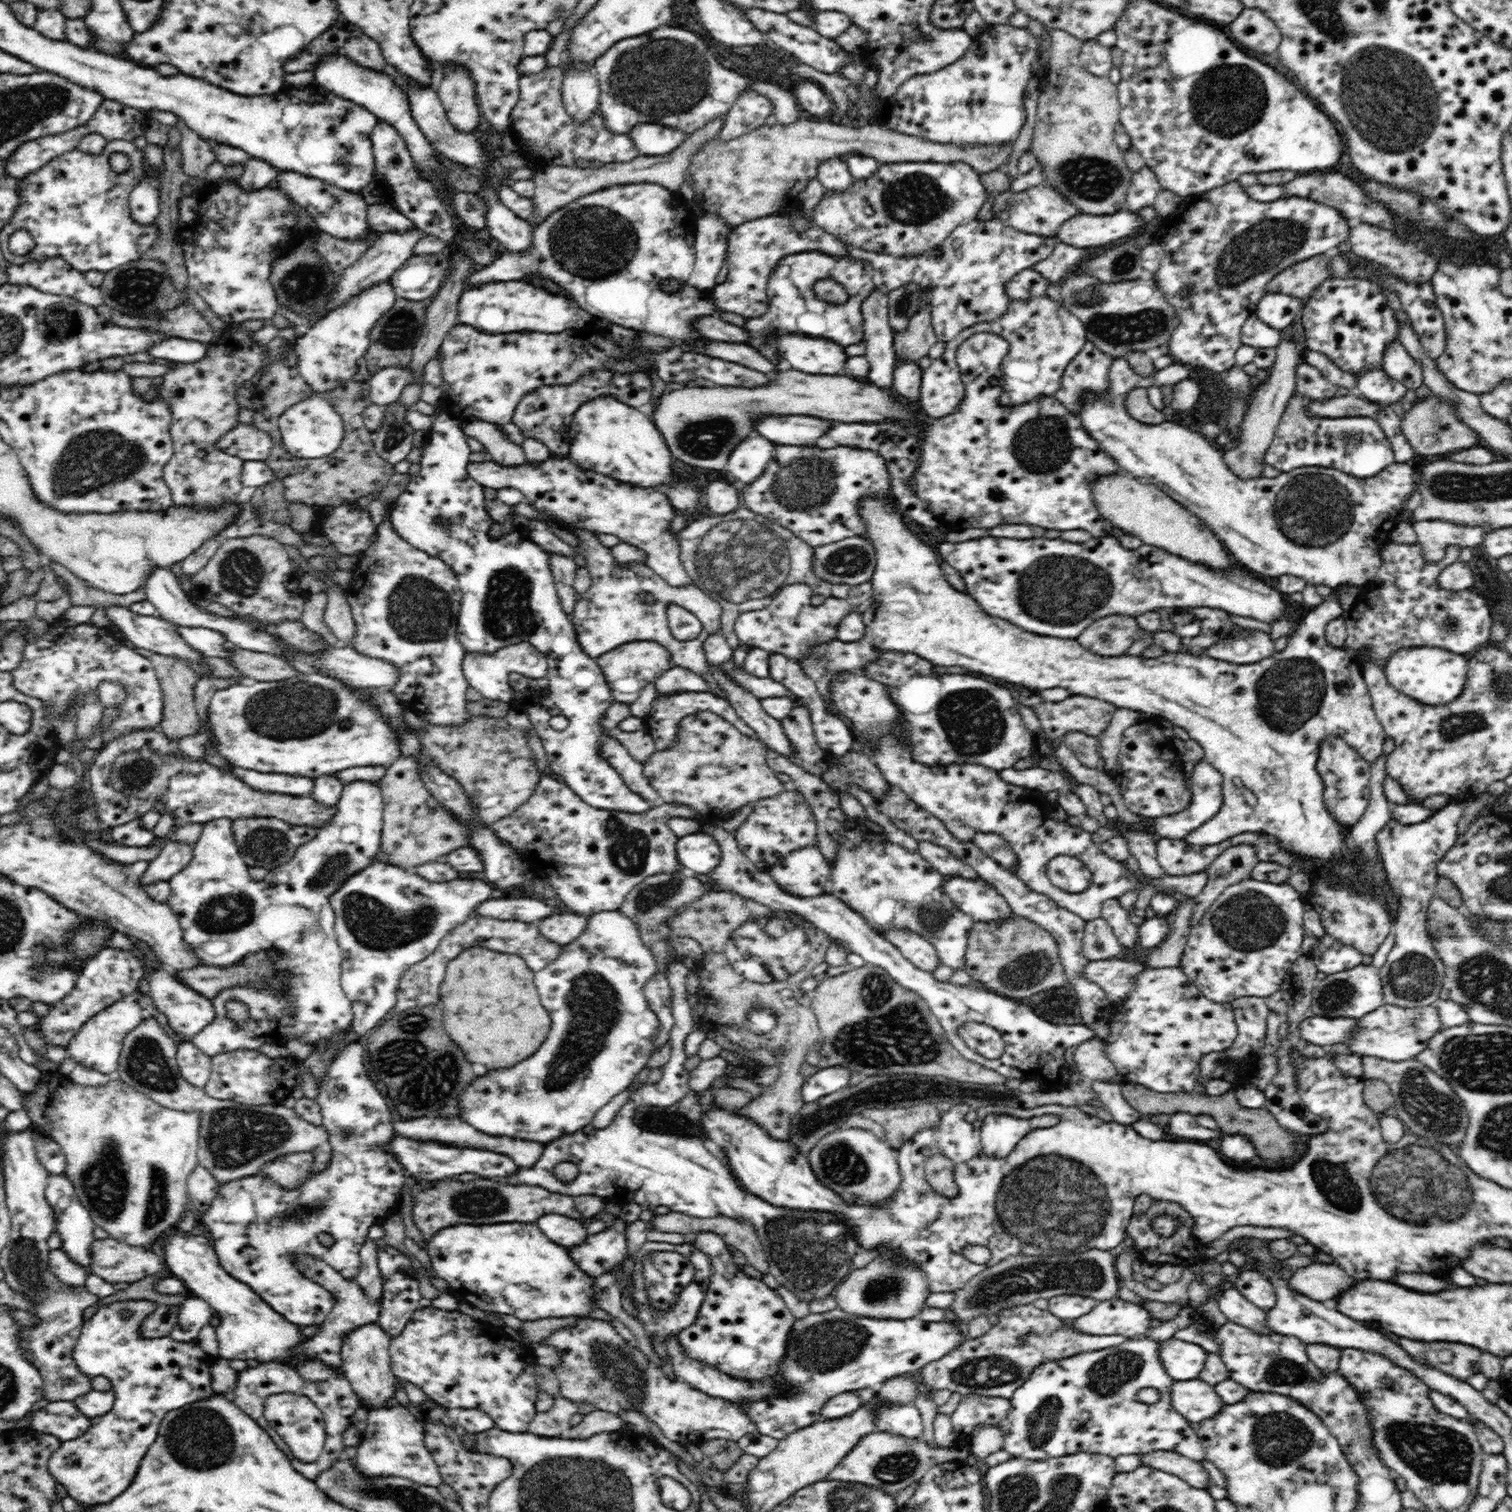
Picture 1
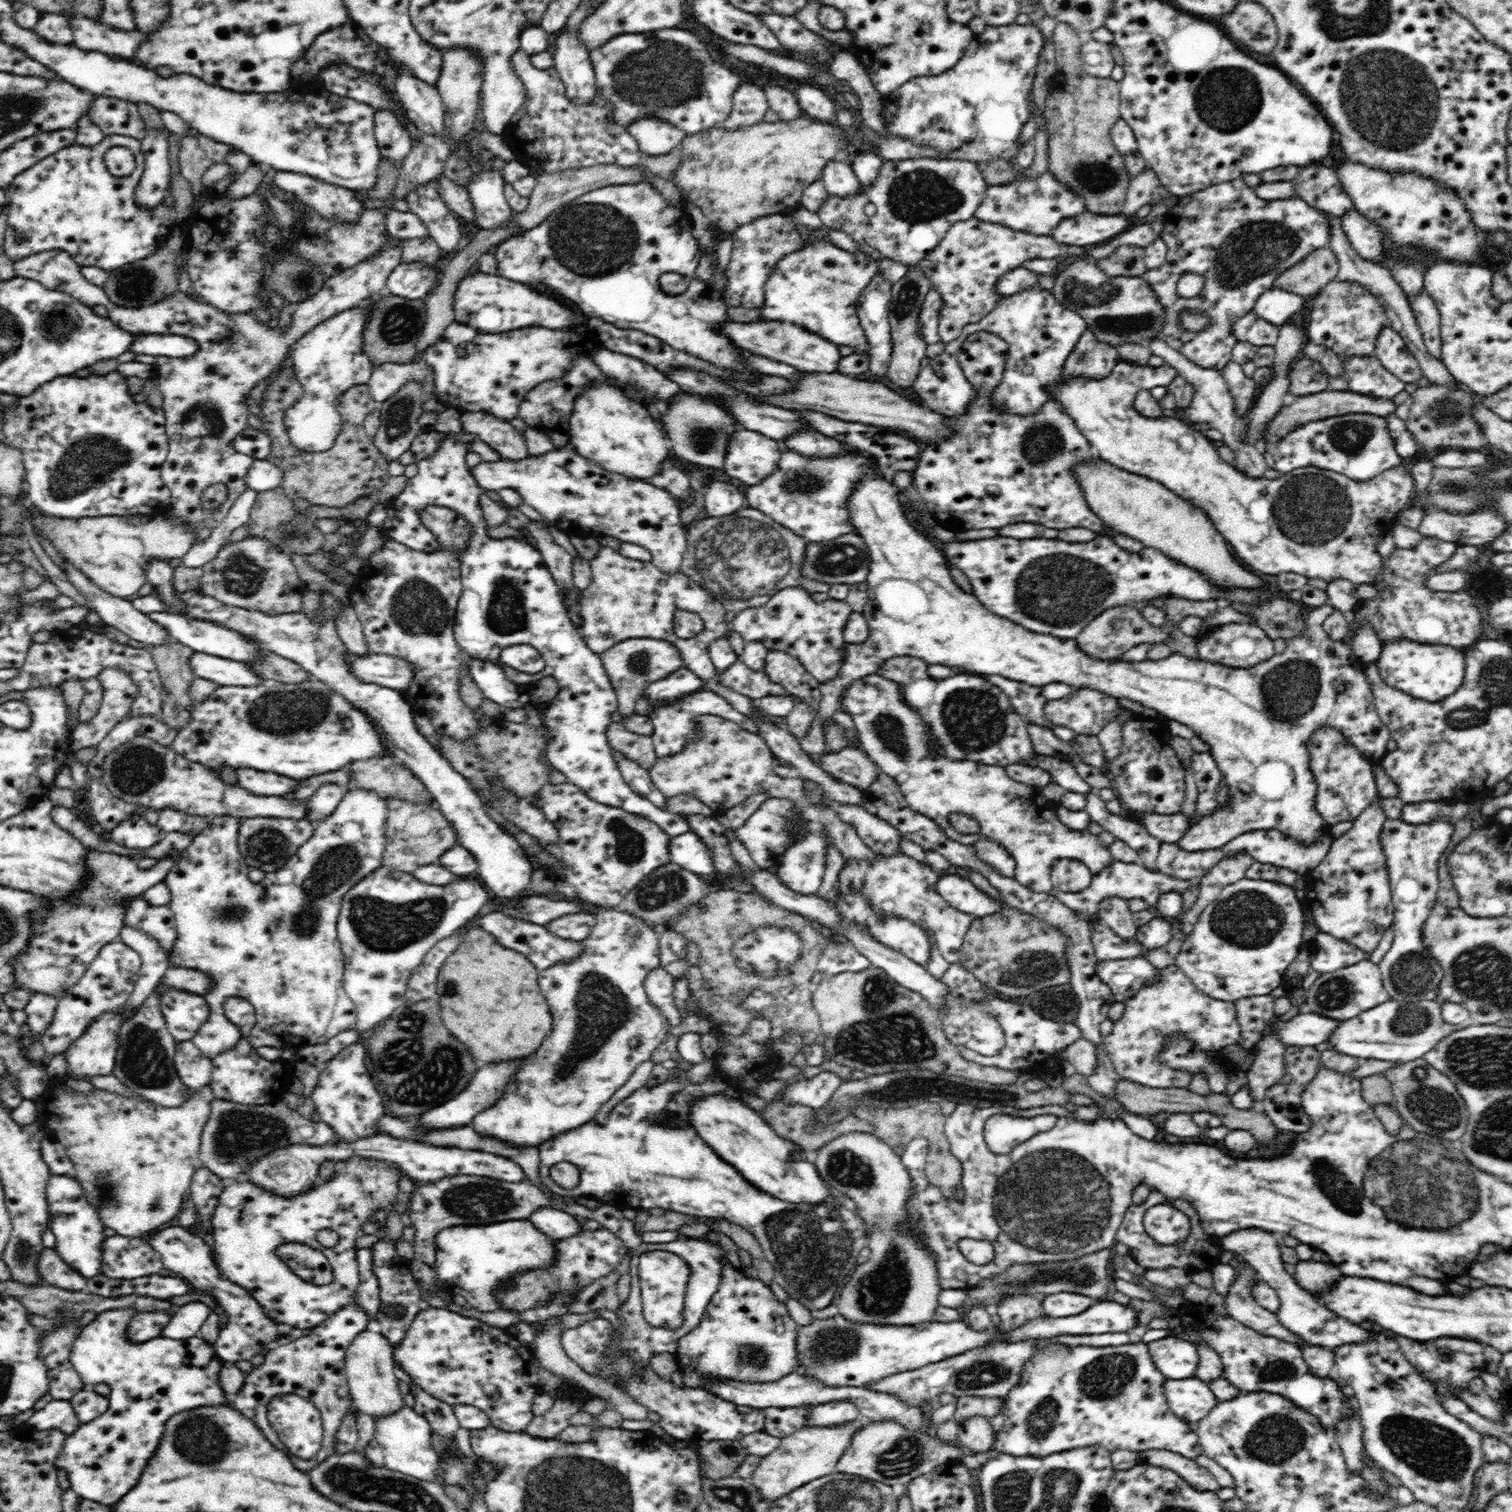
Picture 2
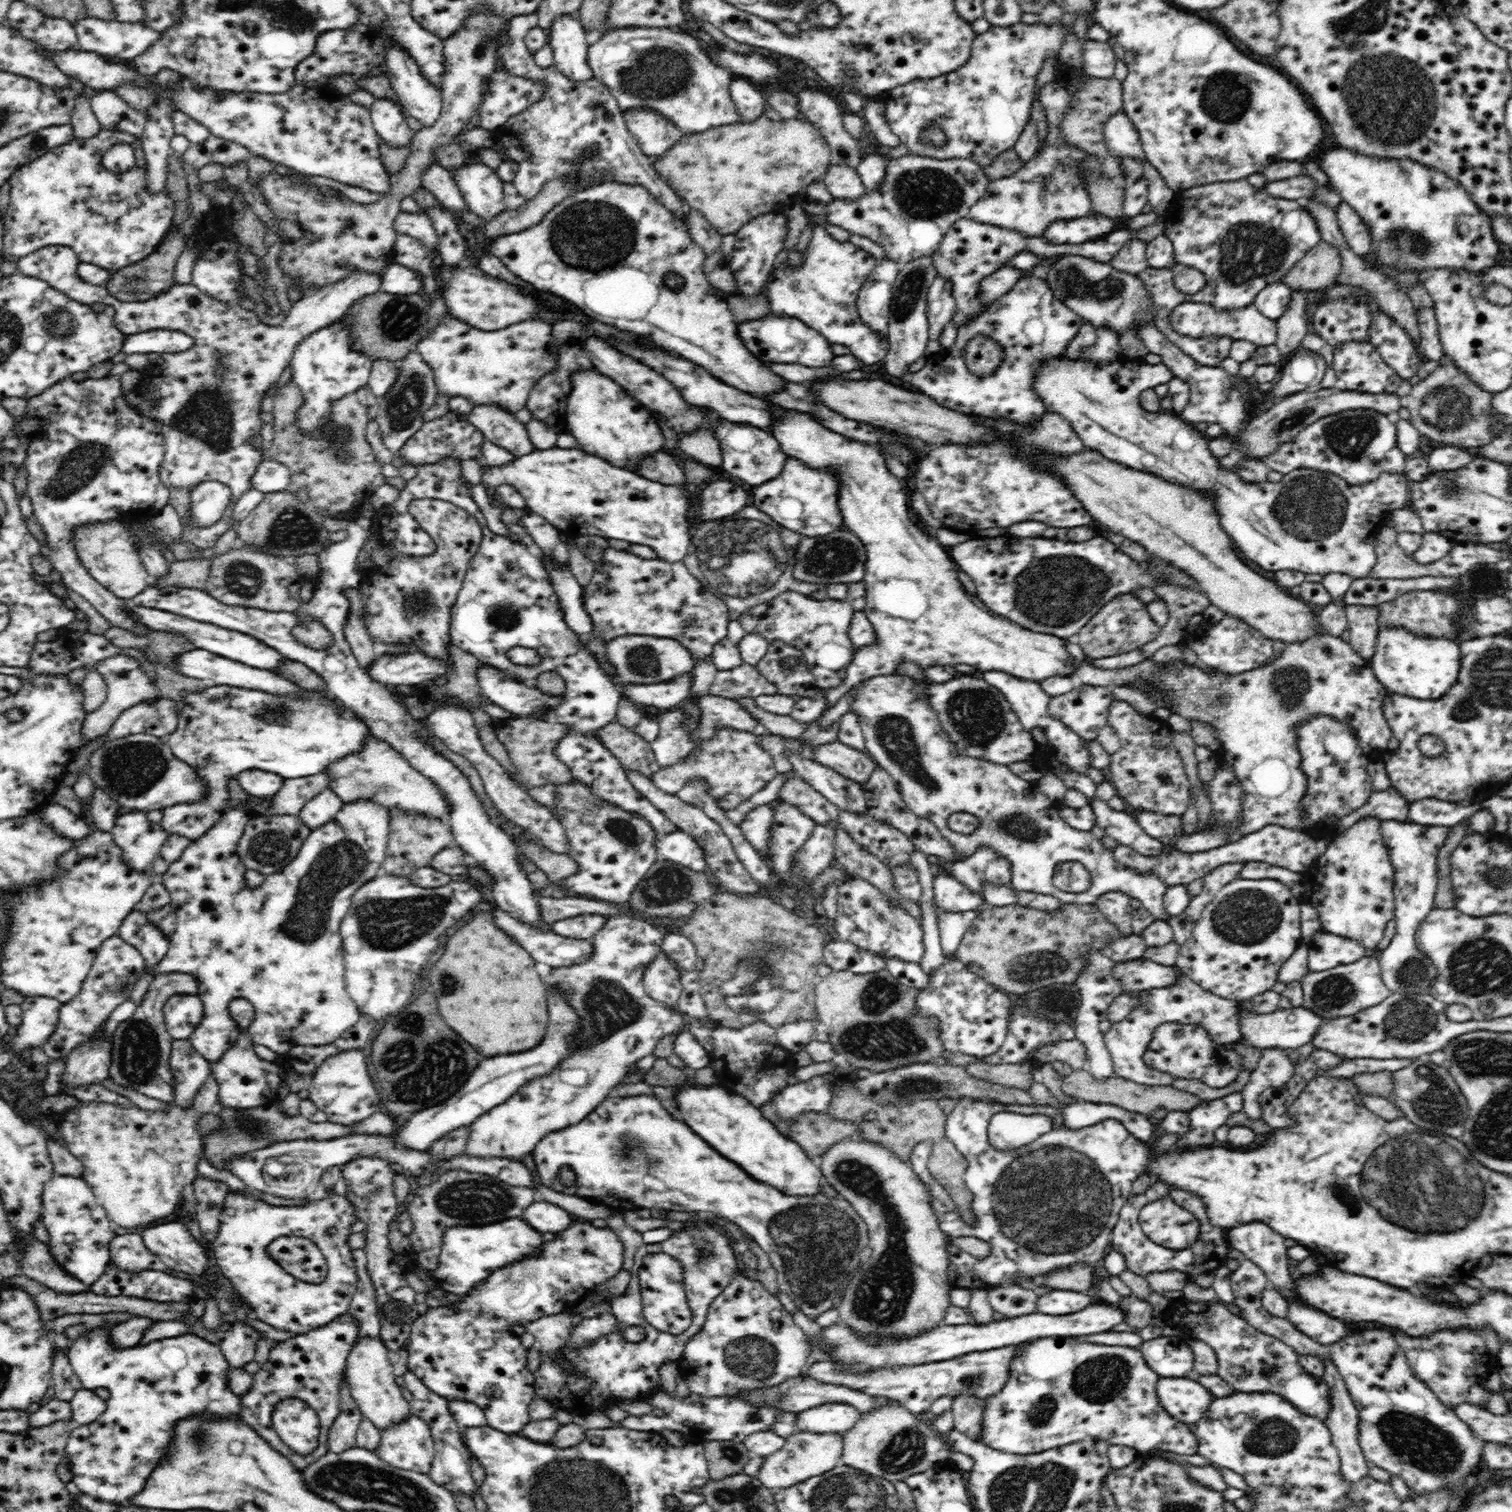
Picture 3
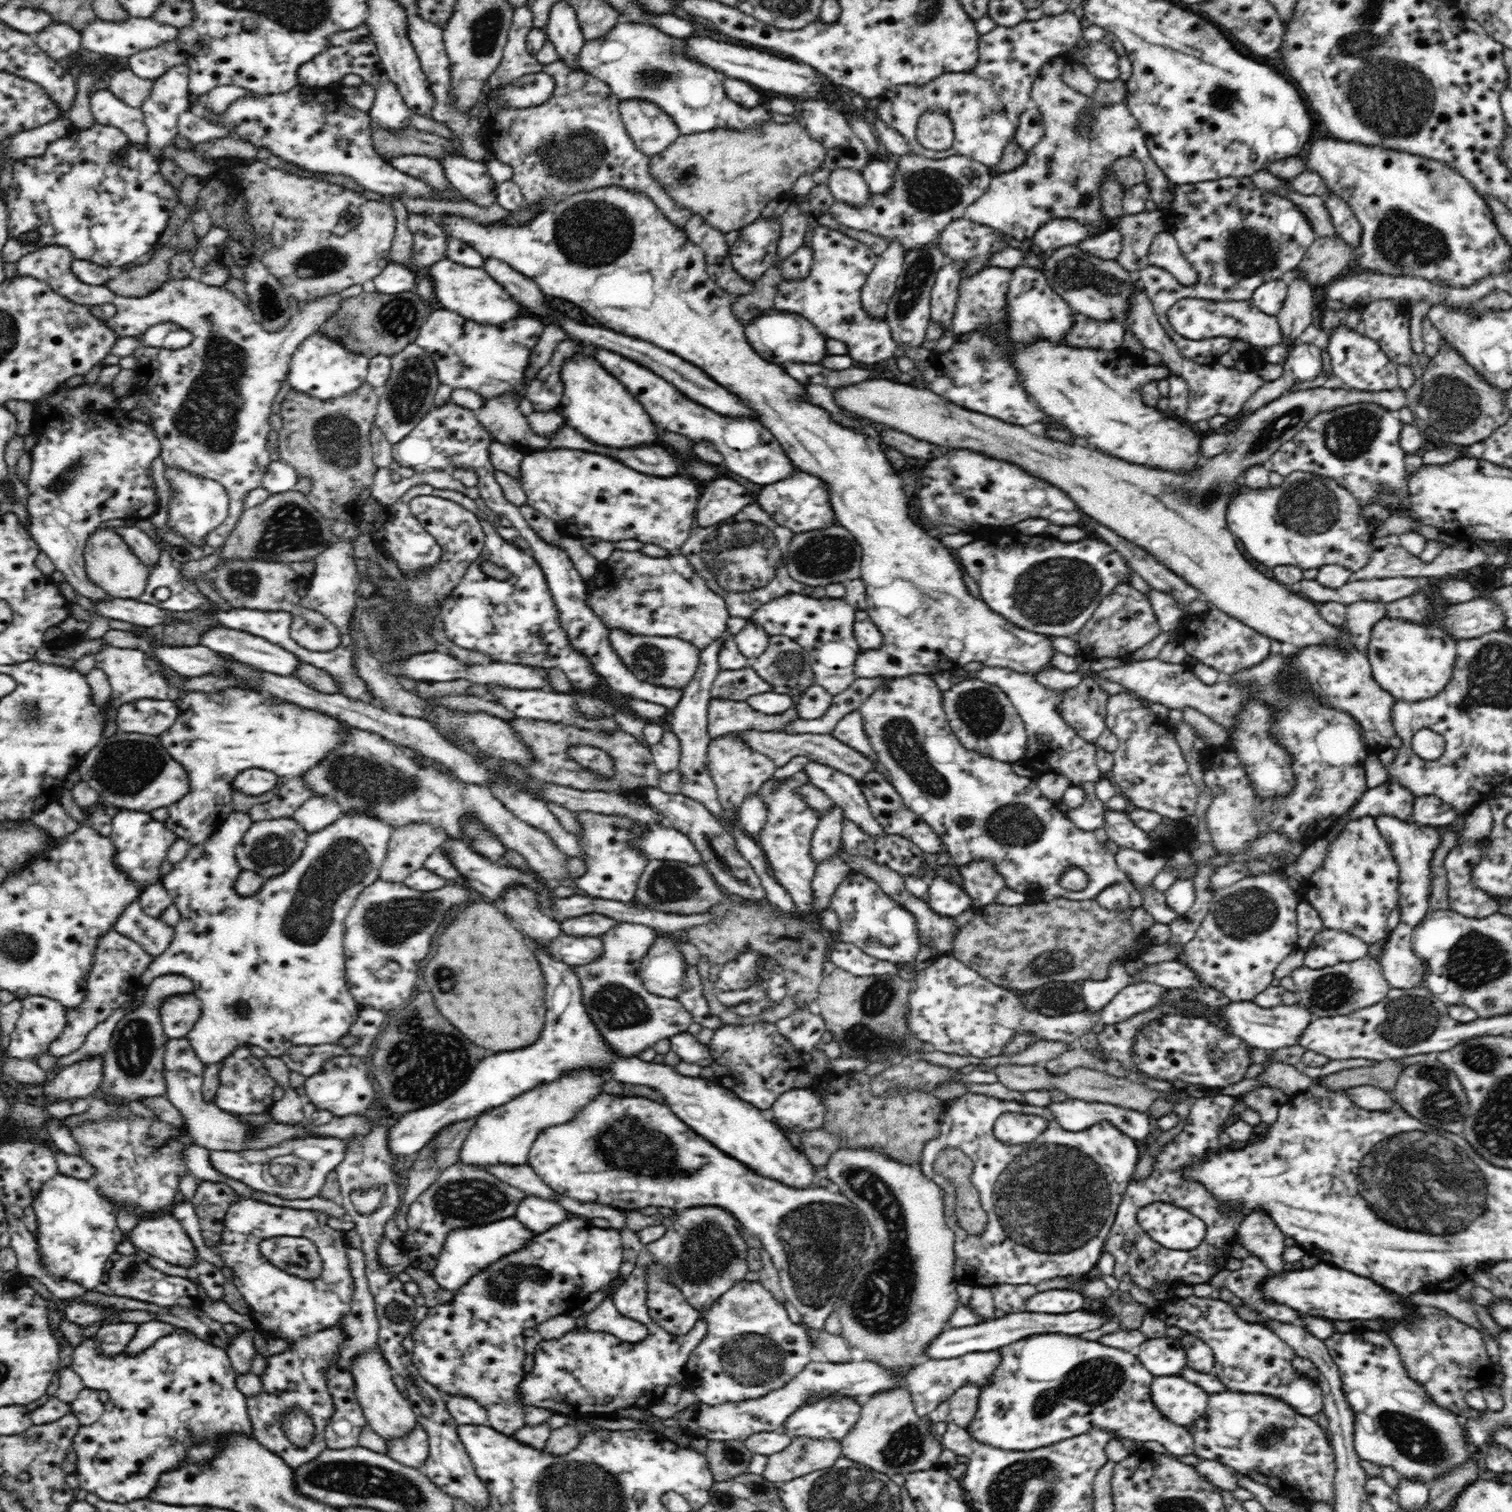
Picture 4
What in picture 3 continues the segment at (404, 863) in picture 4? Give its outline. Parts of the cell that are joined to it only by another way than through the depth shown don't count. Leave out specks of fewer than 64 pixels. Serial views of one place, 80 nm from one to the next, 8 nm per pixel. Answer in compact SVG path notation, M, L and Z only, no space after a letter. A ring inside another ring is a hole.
M397 806L389 809L389 831L386 858L381 864L381 872L385 874L409 876L416 869L429 866L429 862L441 850L454 844L451 825L447 820L408 812Z

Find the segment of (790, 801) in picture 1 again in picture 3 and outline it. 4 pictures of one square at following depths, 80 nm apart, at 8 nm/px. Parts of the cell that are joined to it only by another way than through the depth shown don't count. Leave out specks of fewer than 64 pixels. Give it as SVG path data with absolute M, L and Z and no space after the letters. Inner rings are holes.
M776 799L770 803L758 806L746 815L741 823L740 830L750 845L766 863L771 866L771 826L775 824L775 812L782 802Z

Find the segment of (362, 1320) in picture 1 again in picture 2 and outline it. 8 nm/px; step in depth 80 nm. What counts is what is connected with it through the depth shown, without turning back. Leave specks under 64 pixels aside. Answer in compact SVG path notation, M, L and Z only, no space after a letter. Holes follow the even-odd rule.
M282 1243L277 1255L304 1280L317 1285L329 1285L334 1278L329 1260L322 1251L304 1243ZM353 1297L346 1306L330 1314L323 1323L315 1325L307 1335L285 1345L279 1344L278 1348L273 1350L270 1349L265 1354L261 1365L252 1367L250 1372L245 1373L244 1385L240 1388L238 1395L231 1397L232 1407L254 1421L256 1427L264 1433L264 1437L272 1442L274 1447L286 1452L296 1469L306 1474L324 1460L328 1460L330 1456L336 1455L338 1429L342 1426L342 1420L356 1409L345 1374L344 1352L346 1352L346 1346L354 1340L354 1336L366 1329L366 1325L371 1320L374 1318L362 1310ZM284 1394L296 1394L308 1398L321 1413L324 1438L318 1456L311 1460L304 1460L289 1453L268 1421L267 1405L271 1398Z

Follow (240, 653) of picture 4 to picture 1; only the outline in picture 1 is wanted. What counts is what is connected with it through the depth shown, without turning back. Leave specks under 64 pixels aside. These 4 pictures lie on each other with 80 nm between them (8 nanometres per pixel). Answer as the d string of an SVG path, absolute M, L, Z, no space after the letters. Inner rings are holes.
M177 627L177 631L194 650L198 649L206 657L226 658L233 647L226 637L208 628Z

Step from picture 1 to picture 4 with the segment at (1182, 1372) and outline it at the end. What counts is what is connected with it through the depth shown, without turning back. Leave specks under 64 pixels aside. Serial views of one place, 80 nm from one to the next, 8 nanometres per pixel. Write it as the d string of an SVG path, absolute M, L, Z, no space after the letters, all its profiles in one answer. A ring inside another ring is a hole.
M1167 1336L1146 1339L1136 1350L1136 1355L1155 1378L1181 1375L1188 1362L1180 1339Z

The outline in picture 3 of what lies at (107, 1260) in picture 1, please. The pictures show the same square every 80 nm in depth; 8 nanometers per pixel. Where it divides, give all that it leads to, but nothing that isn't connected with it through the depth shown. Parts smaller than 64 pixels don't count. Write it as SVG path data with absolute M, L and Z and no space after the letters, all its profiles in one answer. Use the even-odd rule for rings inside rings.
M140 1232L115 1235L108 1244L108 1253L110 1253L108 1265L114 1266L120 1271L126 1271L126 1273L139 1273L146 1269L165 1273L171 1271L162 1263L157 1254L146 1248Z

